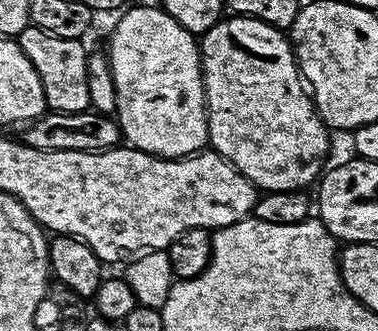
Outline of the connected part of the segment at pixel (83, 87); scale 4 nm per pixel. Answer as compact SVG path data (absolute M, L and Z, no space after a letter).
M29 24L24 31L20 31L16 38L18 45L28 55L28 63L36 67L36 75L40 75L40 83L44 87L44 99L47 110L55 113L84 113L90 109L88 99L88 49L82 46L79 39L60 39L56 35L48 35L48 31L40 31L40 27Z

